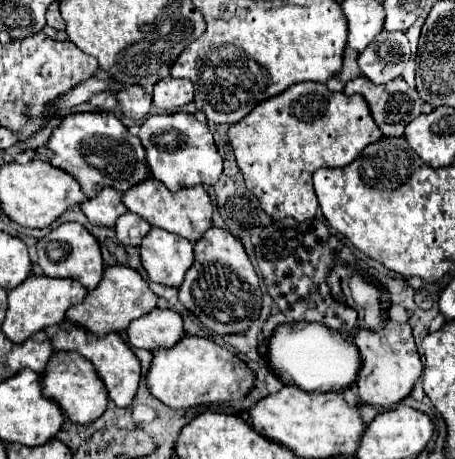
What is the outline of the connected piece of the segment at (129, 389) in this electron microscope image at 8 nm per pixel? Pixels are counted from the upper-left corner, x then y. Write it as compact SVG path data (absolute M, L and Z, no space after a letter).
M64 320L62 324L56 324L56 326L50 326L50 328L44 328L44 332L48 334L50 342L54 344L54 350L72 350L72 352L78 352L80 356L84 356L88 362L92 362L92 366L96 368L98 376L102 378L106 390L108 390L108 396L116 402L116 406L128 406L138 390L138 382L140 382L140 362L138 358L134 356L134 352L130 350L130 346L118 336L118 334L110 334L110 336L104 336L102 340L98 340L96 336L90 336L84 328L78 328L76 324L70 324L68 320Z

